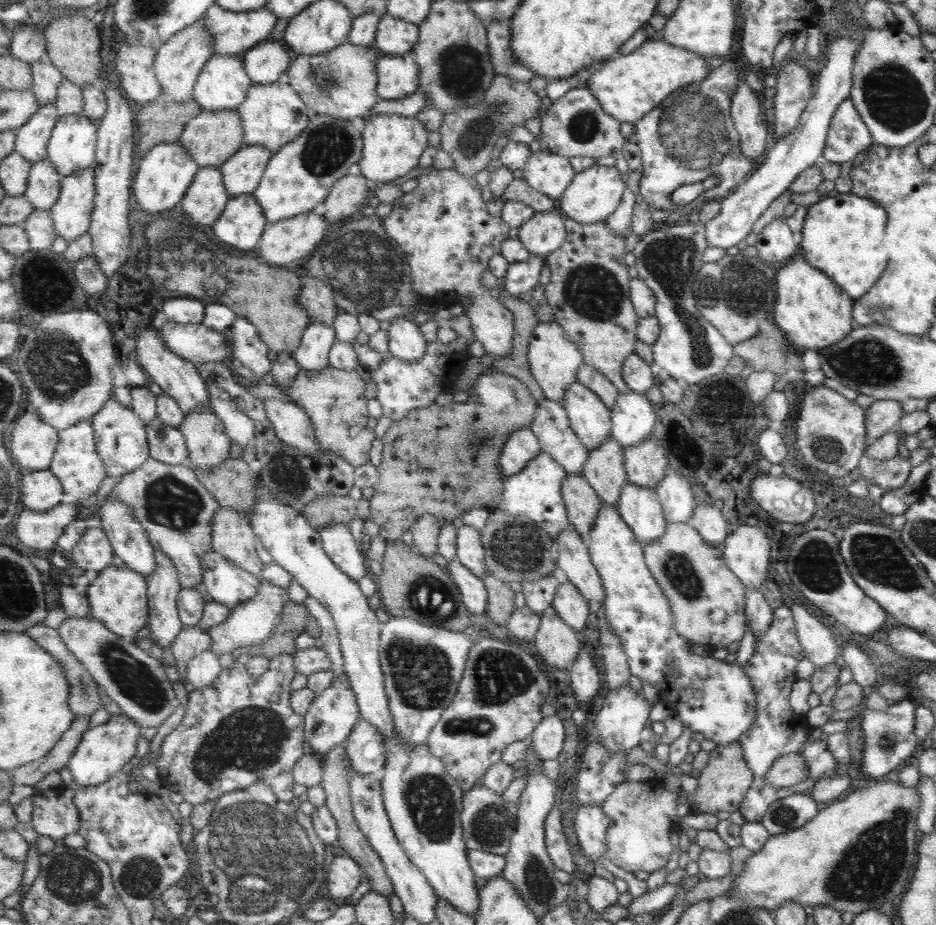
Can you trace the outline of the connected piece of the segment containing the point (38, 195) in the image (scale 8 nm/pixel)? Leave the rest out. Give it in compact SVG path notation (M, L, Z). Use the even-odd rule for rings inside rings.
M48 158L32 164L24 195L36 209L49 211L59 200L62 175Z

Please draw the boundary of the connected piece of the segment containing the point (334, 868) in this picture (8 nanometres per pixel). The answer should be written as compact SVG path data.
M350 855L333 857L328 866L327 883L329 893L335 902L344 903L357 890L363 880L363 870Z

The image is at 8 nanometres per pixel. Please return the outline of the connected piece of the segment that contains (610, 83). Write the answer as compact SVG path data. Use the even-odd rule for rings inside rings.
M648 40L626 56L616 55L587 74L587 84L603 108L617 120L633 125L657 108L672 93L692 82L701 82L709 72L697 54L661 40Z

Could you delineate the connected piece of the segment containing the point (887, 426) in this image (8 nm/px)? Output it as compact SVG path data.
M873 400L871 406L864 410L866 445L871 445L877 438L897 427L902 416L899 404L895 400Z

